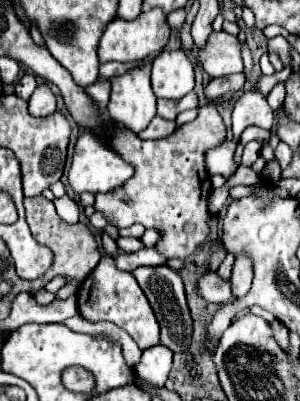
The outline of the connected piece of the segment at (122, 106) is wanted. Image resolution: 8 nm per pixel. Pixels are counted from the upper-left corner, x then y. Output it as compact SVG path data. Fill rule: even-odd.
M152 53L146 57L143 69L135 69L111 79L113 89L107 105L109 117L119 121L133 133L143 131L155 117L155 95L149 83L152 64L149 60L156 56L156 53Z

